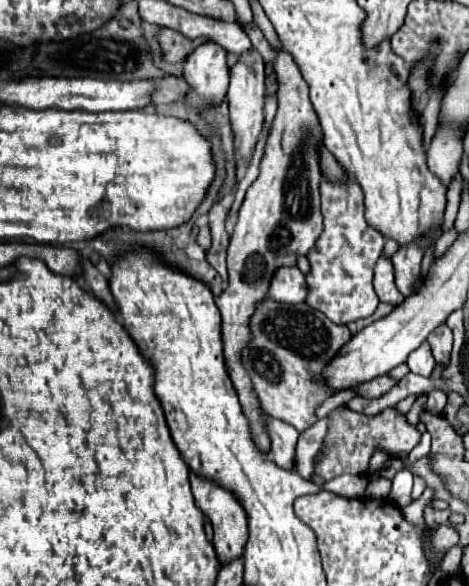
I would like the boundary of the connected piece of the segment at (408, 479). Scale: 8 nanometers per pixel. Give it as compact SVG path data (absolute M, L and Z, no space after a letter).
M406 469L396 473L393 481L389 500L398 507L404 507L412 502L413 475Z

